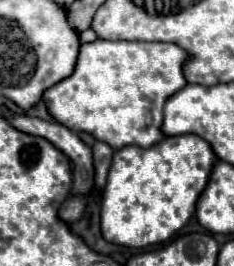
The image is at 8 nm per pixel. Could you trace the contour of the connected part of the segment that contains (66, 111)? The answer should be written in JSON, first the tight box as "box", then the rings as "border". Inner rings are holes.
{"box":[43,39,191,151],"border":[[[97,39],[93,43],[81,45],[77,67],[71,77],[59,81],[51,89],[43,93],[47,101],[49,113],[73,131],[91,133],[97,141],[109,143],[115,151],[119,147],[137,145],[137,147],[153,147],[163,141],[165,135],[161,131],[163,125],[163,105],[175,95],[179,89],[187,85],[183,67],[191,61],[191,55],[175,43],[141,43],[141,41],[105,41]]]}

